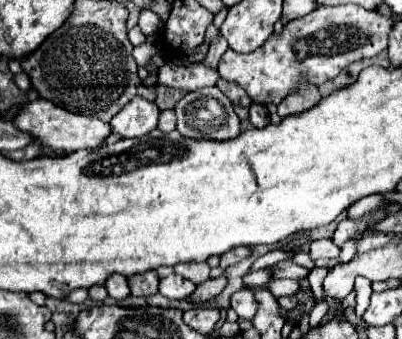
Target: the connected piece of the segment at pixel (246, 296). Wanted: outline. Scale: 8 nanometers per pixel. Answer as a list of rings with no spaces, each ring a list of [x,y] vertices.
[[[245,287],[245,289],[237,291],[237,293],[233,293],[231,295],[231,307],[239,315],[239,319],[251,321],[255,317],[255,313],[257,313],[257,299],[255,299],[253,289]]]

